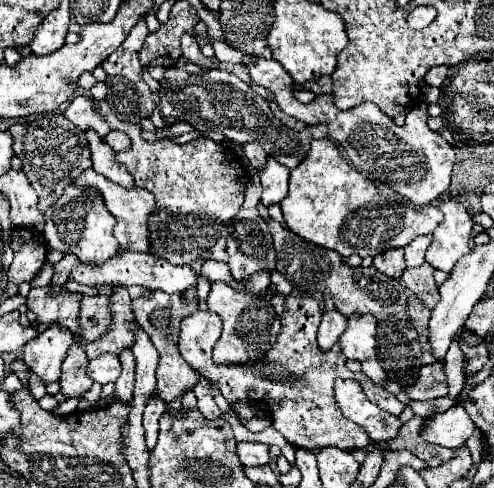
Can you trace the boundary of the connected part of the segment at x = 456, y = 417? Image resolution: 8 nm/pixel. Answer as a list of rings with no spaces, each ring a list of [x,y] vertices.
[[[454,405],[446,413],[438,413],[424,421],[420,435],[426,443],[440,445],[446,449],[458,449],[474,433],[476,425],[470,421],[462,405]]]

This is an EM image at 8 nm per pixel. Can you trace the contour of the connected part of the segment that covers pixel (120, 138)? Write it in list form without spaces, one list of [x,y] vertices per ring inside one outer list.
[[[112,131],[112,133],[108,133],[106,143],[108,143],[114,151],[126,151],[126,149],[130,149],[130,139],[128,139],[128,135],[122,133],[122,131]]]

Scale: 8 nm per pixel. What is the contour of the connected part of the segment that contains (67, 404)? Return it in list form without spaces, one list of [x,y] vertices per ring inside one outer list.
[[[70,398],[60,403],[54,410],[54,415],[58,415],[60,417],[66,417],[66,415],[70,415],[70,413],[74,413],[77,410],[79,399],[78,398]]]

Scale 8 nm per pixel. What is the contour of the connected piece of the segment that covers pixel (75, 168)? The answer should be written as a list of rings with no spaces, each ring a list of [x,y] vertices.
[[[32,115],[22,117],[8,129],[14,137],[16,157],[22,161],[22,171],[26,173],[30,185],[38,193],[38,209],[46,211],[64,193],[64,189],[76,181],[82,171],[92,167],[88,137],[84,131],[76,129],[64,115]]]

